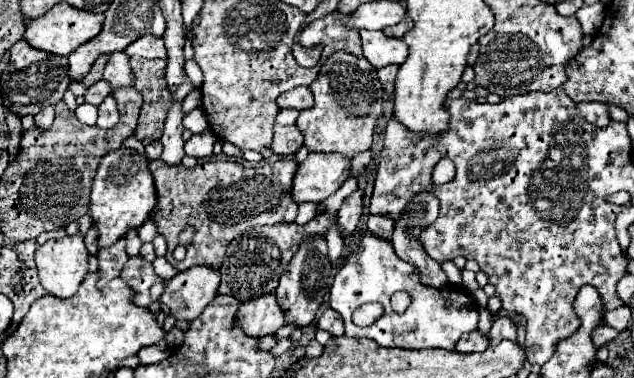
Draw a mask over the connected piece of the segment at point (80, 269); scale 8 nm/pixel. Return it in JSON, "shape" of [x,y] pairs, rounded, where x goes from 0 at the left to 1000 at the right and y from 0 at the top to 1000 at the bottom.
{"shape":[[[126,619],[76,635],[60,651],[54,688],[69,767],[88,788],[117,783],[139,725],[139,661]]]}

